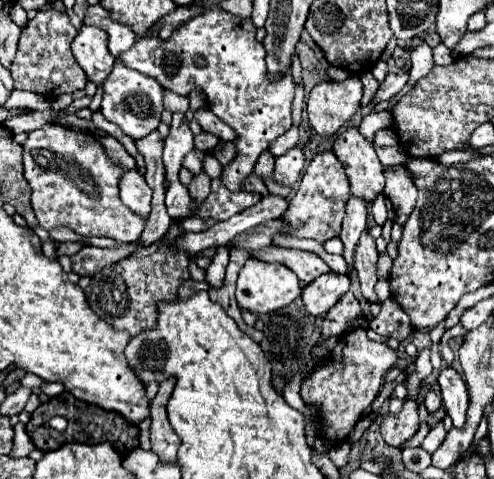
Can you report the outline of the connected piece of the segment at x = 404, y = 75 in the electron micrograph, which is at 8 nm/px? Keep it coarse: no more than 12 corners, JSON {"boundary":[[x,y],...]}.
{"boundary":[[410,70],[390,72],[380,84],[374,102],[396,96],[406,86]]}

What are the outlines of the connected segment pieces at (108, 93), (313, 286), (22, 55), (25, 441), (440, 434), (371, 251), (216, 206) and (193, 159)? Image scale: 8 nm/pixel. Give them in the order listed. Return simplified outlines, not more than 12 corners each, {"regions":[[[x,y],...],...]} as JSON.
{"regions":[[[116,58],[100,112],[130,138],[160,124],[164,88]],[[328,272],[302,290],[310,314],[326,314],[348,292],[348,276]],[[66,12],[38,14],[10,66],[14,90],[84,90]],[[24,424],[14,426],[12,456],[28,456],[34,450]],[[438,422],[424,438],[422,448],[434,452],[444,436],[444,424]],[[368,228],[356,244],[354,268],[362,284],[362,296],[378,302],[376,240]],[[214,178],[208,198],[184,232],[208,230],[216,222],[254,206],[262,196],[230,192]],[[192,150],[182,161],[182,166],[192,174],[202,172],[204,152]]]}

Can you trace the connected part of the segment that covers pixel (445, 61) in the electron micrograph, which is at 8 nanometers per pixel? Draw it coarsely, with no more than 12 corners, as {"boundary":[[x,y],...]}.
{"boundary":[[442,43],[433,48],[434,63],[446,66],[455,60]]}

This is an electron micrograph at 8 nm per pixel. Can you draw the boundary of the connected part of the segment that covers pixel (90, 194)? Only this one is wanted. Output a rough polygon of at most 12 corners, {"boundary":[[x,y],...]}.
{"boundary":[[30,132],[24,178],[44,230],[136,242],[116,164],[90,132]]}

